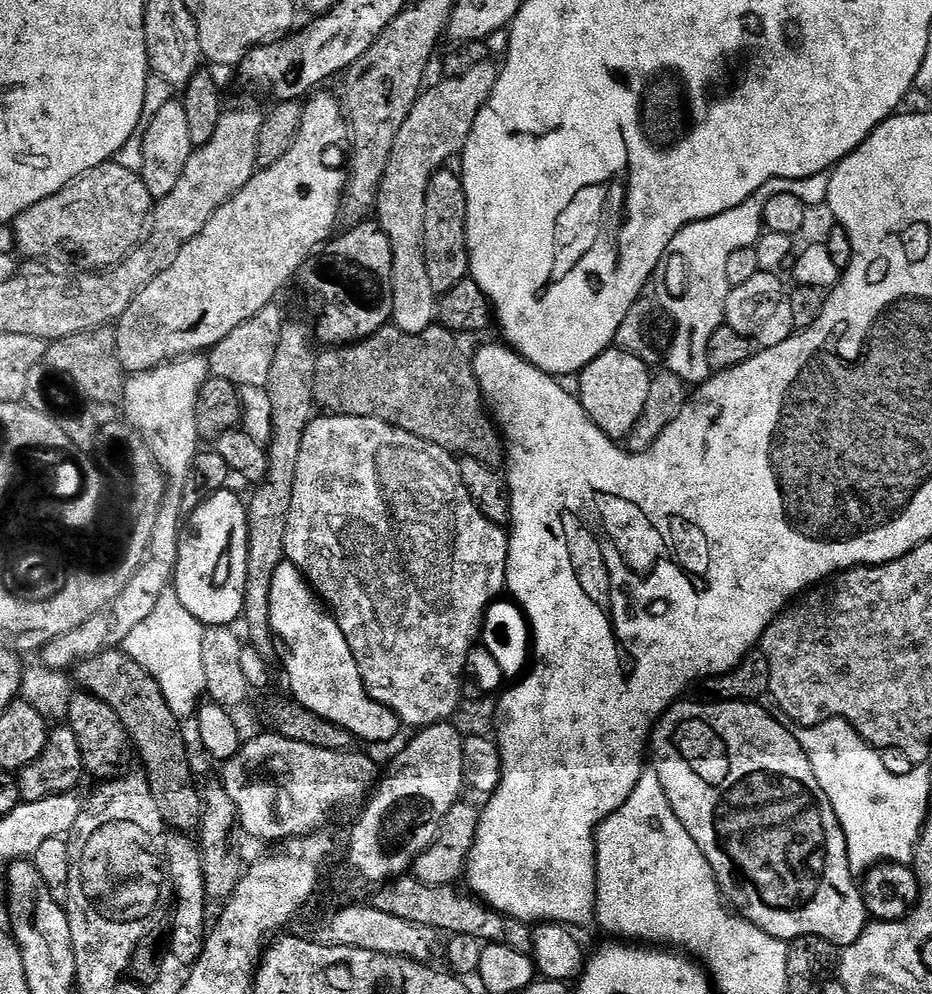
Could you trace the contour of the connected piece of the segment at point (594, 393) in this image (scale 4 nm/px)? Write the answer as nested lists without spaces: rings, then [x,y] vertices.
[[[613,346],[578,373],[578,399],[588,417],[612,440],[623,441],[638,422],[649,397],[653,373],[649,365],[620,346]]]

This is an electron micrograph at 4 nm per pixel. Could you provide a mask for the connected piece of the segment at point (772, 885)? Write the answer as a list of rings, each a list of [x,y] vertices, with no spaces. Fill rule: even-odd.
[[[719,702],[684,703],[673,704],[655,725],[654,739],[650,744],[650,764],[658,774],[658,782],[662,782],[662,790],[666,790],[666,798],[670,802],[678,822],[682,822],[682,826],[686,826],[690,838],[694,838],[694,842],[698,842],[698,850],[702,850],[706,862],[709,863],[716,884],[720,887],[721,896],[745,920],[758,926],[758,930],[766,930],[766,934],[779,940],[791,942],[803,936],[813,936],[835,944],[840,950],[849,948],[854,942],[858,942],[858,938],[870,923],[870,917],[858,887],[857,877],[848,864],[844,831],[830,806],[830,798],[826,798],[822,786],[818,786],[818,778],[814,778],[810,758],[806,758],[798,738],[794,738],[792,729],[782,726],[782,722],[774,719],[763,706],[756,702],[743,704],[738,702],[726,702],[725,704]]]

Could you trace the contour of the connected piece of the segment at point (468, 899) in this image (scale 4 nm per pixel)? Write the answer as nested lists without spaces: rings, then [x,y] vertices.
[[[405,874],[395,880],[389,880],[388,883],[379,885],[375,889],[376,900],[374,907],[382,910],[385,914],[392,914],[394,918],[402,918],[405,922],[414,922],[418,926],[435,928],[441,933],[456,935],[472,935],[474,939],[487,944],[505,944],[511,950],[516,950],[525,954],[532,950],[532,931],[529,925],[523,924],[521,920],[515,920],[512,916],[503,916],[501,912],[495,912],[487,904],[477,900],[474,896],[465,891],[459,892],[459,887],[449,886],[446,888],[435,888],[426,886],[418,882],[411,875]]]

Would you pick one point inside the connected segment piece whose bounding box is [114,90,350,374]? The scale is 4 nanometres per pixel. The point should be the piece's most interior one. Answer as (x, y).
(237, 264)

